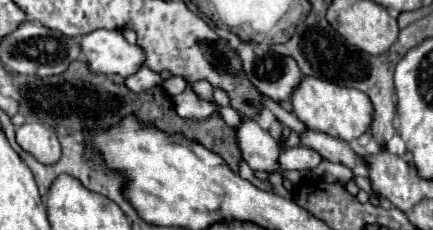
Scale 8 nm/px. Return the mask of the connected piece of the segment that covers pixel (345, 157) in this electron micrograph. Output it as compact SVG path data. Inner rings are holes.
M305 128L303 132L299 132L299 140L301 140L301 146L319 152L323 158L327 158L331 162L341 162L341 164L345 164L349 168L361 166L359 154L353 152L347 144L343 144L341 140L337 140L337 138L329 136L329 134Z

